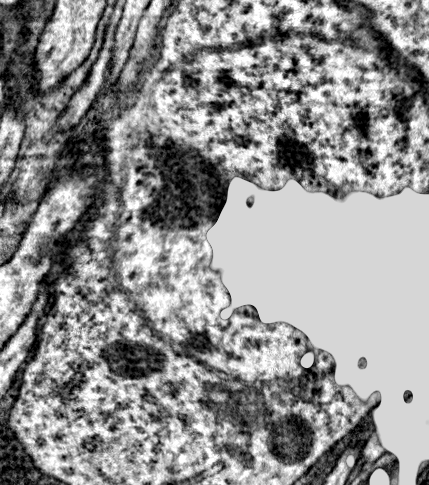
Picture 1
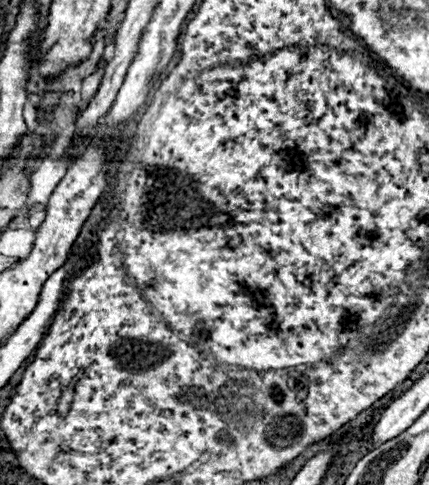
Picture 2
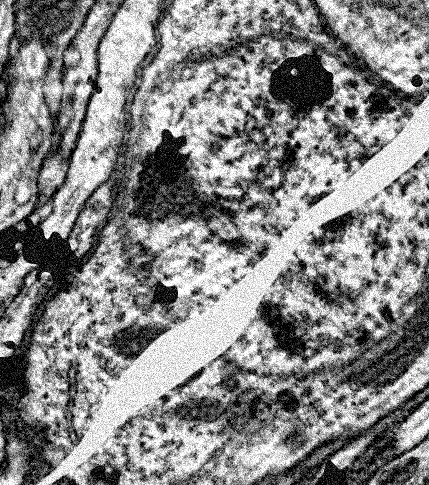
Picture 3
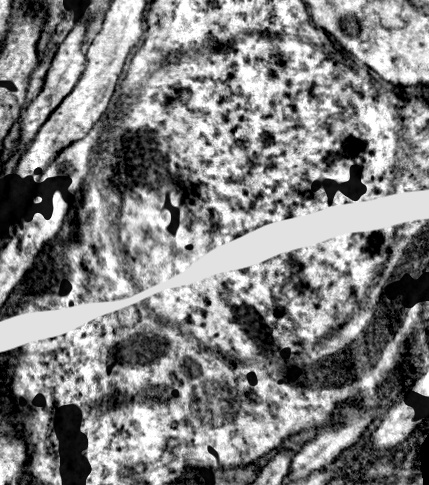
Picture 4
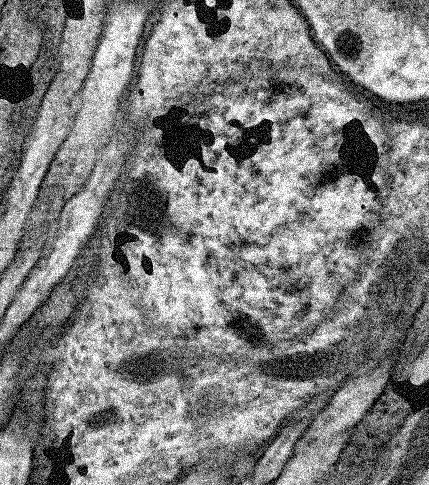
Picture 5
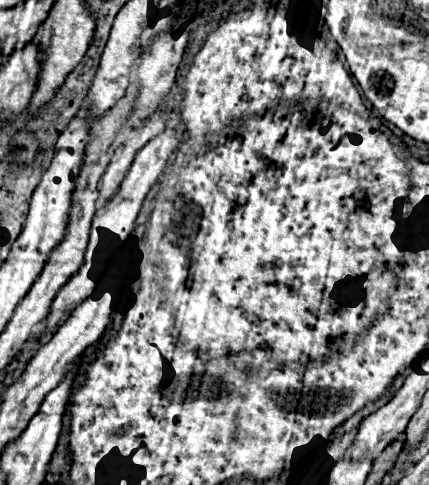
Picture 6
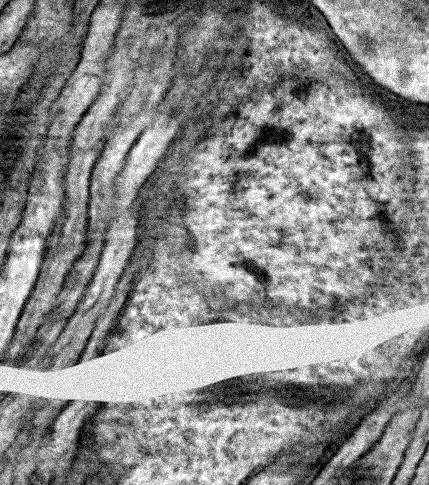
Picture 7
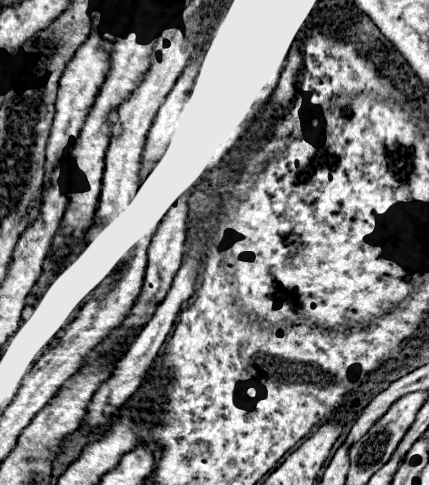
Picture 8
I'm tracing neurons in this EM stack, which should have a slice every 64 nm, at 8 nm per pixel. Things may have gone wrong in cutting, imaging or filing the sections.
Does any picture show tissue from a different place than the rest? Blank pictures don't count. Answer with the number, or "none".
none

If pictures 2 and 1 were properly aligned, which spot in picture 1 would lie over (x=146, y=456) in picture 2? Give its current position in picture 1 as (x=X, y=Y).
(x=158, y=457)

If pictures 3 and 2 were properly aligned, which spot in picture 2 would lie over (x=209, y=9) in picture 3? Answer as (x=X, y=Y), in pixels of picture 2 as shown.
(x=229, y=27)

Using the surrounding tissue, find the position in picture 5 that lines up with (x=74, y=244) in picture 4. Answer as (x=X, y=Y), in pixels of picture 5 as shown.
(x=80, y=282)

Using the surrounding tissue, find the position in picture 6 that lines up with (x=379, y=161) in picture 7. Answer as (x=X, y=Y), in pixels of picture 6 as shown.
(x=375, y=192)

